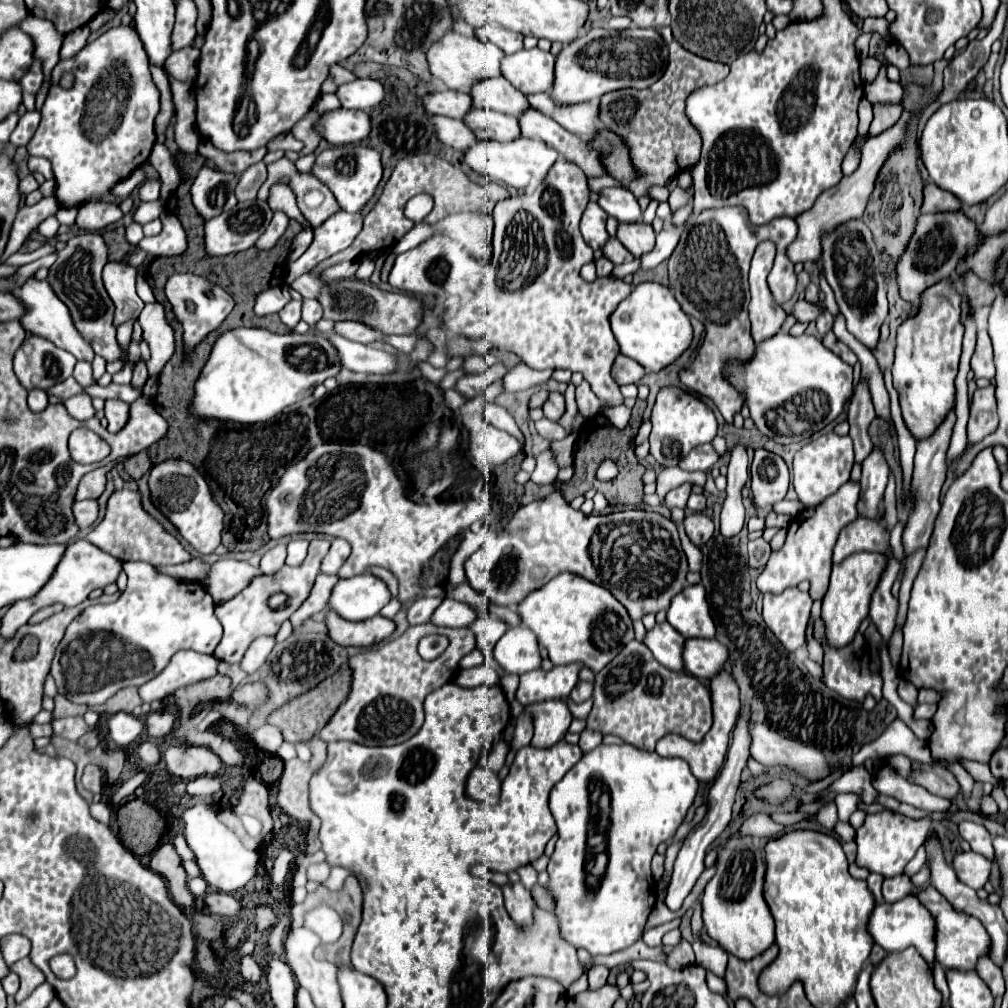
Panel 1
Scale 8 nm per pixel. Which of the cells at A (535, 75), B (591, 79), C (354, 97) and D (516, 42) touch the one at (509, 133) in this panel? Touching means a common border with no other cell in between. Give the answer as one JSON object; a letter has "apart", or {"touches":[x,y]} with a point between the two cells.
{"A":"apart","B":"apart","C":"apart","D":"apart"}

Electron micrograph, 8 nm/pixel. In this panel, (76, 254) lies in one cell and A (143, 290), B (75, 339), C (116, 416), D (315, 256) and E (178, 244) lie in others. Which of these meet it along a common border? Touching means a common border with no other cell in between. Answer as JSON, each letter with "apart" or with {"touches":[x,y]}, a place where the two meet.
{"A":"apart","B":{"touches":[70,316]},"C":"apart","D":"apart","E":"apart"}

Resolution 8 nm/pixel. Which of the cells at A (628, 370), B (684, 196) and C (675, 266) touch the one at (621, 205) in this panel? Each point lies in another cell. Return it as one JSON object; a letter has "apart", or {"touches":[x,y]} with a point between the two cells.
{"A":"apart","B":"apart","C":"apart"}

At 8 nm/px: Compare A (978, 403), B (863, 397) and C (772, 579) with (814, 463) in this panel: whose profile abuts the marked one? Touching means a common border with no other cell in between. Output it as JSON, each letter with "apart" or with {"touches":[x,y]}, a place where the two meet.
{"A":"apart","B":{"touches":[852,447]},"C":{"touches":[827,496]}}

